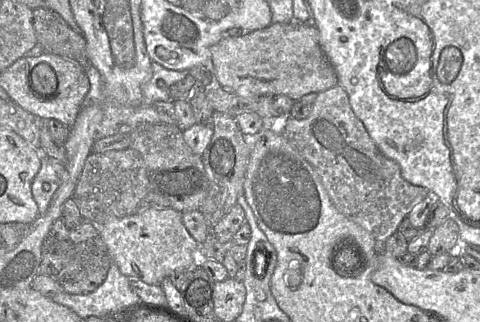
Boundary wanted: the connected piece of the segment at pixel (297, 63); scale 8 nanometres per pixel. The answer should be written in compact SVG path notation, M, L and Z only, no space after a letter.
M271 23L264 29L251 31L240 37L232 37L230 35L224 36L217 44L211 46L212 67L214 74L220 85L230 92L233 92L241 97L259 97L265 95L286 95L294 102L299 100L302 96L308 93L320 93L338 85L338 78L336 72L324 54L319 43L319 31L316 26L309 26L306 23Z

